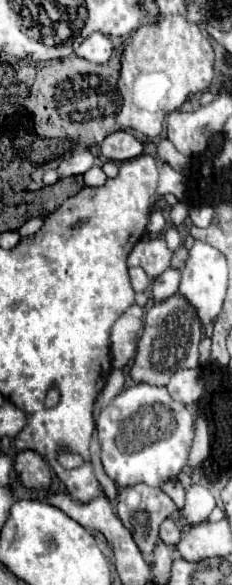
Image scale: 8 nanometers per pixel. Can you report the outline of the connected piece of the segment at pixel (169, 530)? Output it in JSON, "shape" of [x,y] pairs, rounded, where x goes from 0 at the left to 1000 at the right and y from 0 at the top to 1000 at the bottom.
{"shape":[[[711,887],[694,897],[694,908],[685,908],[685,918],[720,932],[763,932],[780,921],[780,904],[746,894],[746,887]]]}

